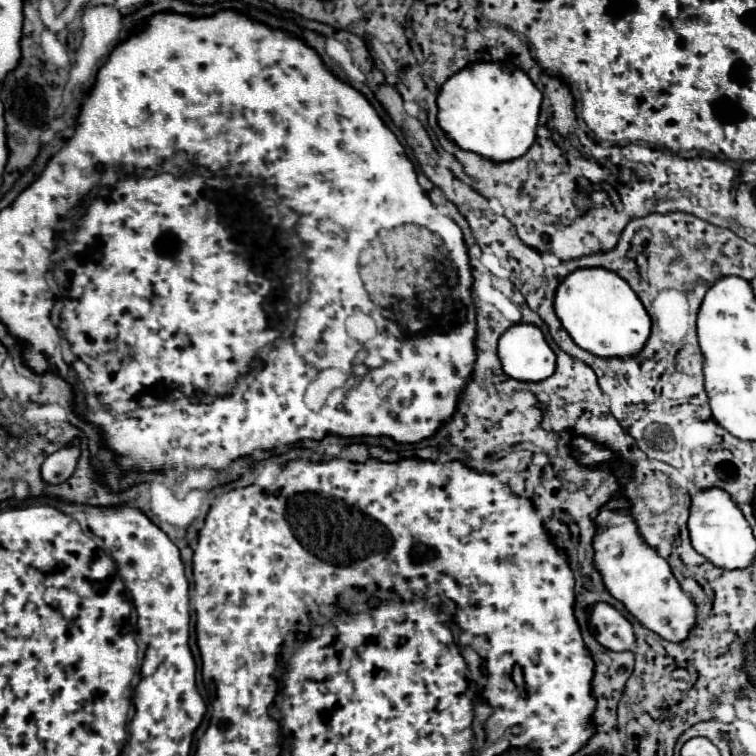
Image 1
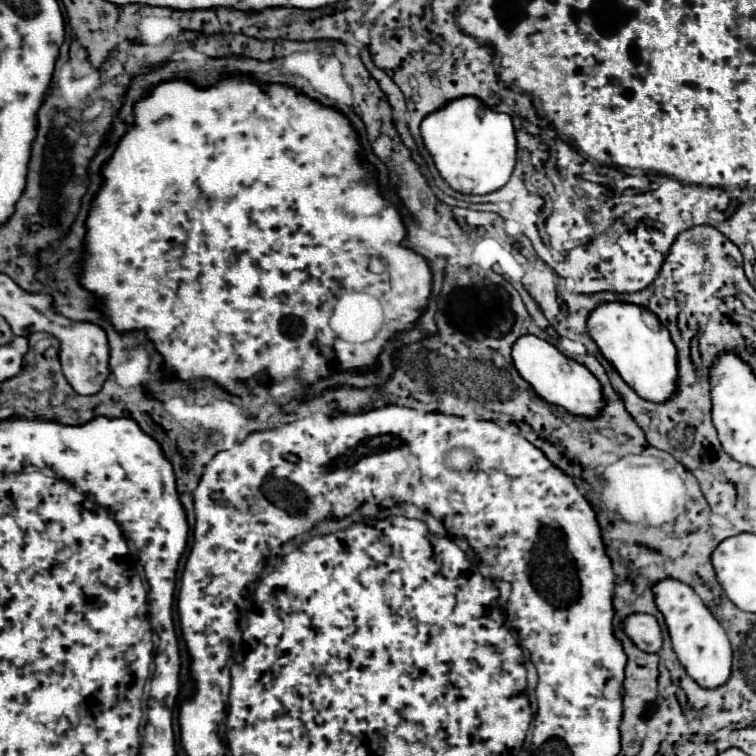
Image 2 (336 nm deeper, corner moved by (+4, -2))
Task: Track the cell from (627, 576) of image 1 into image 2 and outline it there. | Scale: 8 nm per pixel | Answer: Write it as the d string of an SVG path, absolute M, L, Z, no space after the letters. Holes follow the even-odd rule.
M675 579L659 581L653 587L653 591L655 591L655 603L665 617L665 623L673 641L673 649L681 665L685 667L687 675L705 689L717 689L725 685L731 677L733 649L721 623L711 615L711 611L705 607L699 595L681 581L675 581Z

